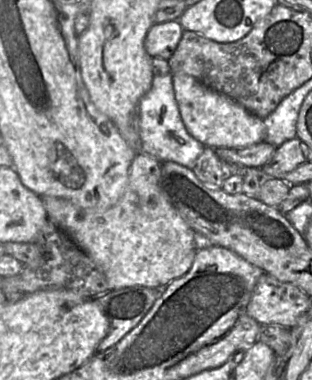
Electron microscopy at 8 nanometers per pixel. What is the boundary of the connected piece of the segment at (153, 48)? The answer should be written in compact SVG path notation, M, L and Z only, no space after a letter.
M178 20L153 24L145 37L145 50L152 58L168 60L176 50L183 33L184 29Z

